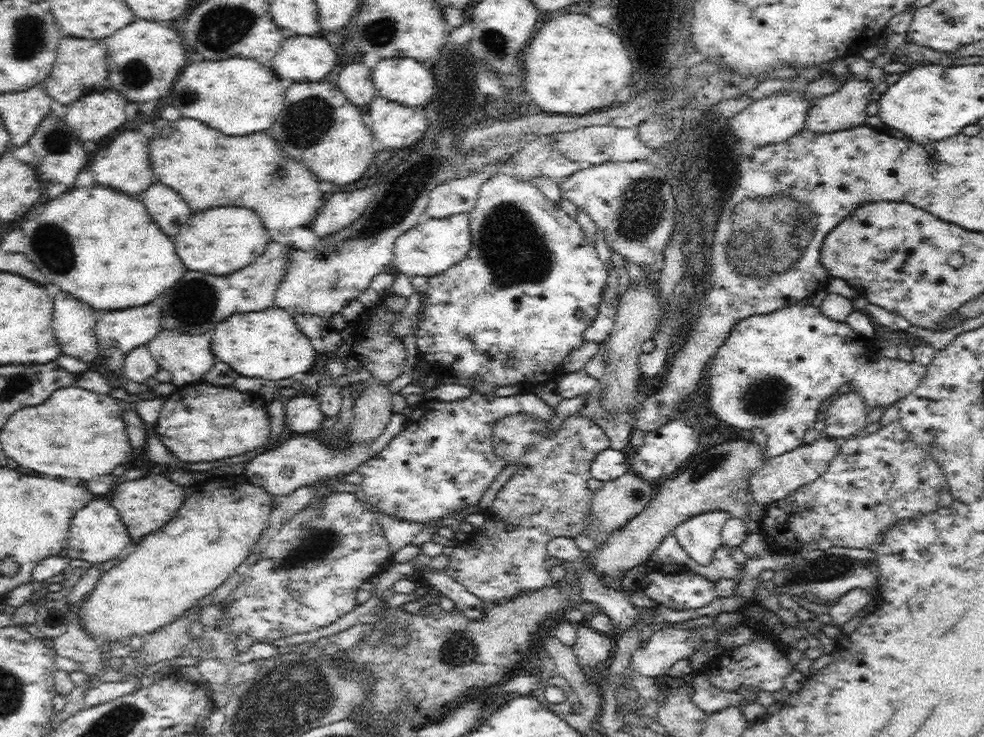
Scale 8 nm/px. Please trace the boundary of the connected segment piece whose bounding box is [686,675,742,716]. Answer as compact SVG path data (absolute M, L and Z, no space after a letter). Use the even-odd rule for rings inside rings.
M702 675L687 676L686 679L691 684L691 699L708 716L740 704L740 698L742 698L740 693L720 691L708 685L708 681Z

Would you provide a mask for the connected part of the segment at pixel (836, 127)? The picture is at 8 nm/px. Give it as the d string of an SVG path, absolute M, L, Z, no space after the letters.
M852 78L836 92L816 100L806 110L800 133L828 134L864 124L867 117L864 110L871 99L872 88L872 82Z

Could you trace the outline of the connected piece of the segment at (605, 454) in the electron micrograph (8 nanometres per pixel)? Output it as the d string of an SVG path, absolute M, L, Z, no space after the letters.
M610 447L598 450L596 456L592 456L592 460L588 464L591 478L603 481L618 478L630 466L631 459L628 459L624 452Z

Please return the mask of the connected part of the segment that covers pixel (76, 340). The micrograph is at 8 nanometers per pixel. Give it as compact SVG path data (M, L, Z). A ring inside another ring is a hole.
M61 290L53 296L53 323L55 335L63 354L77 357L86 363L99 354L96 332L100 311L91 304Z

